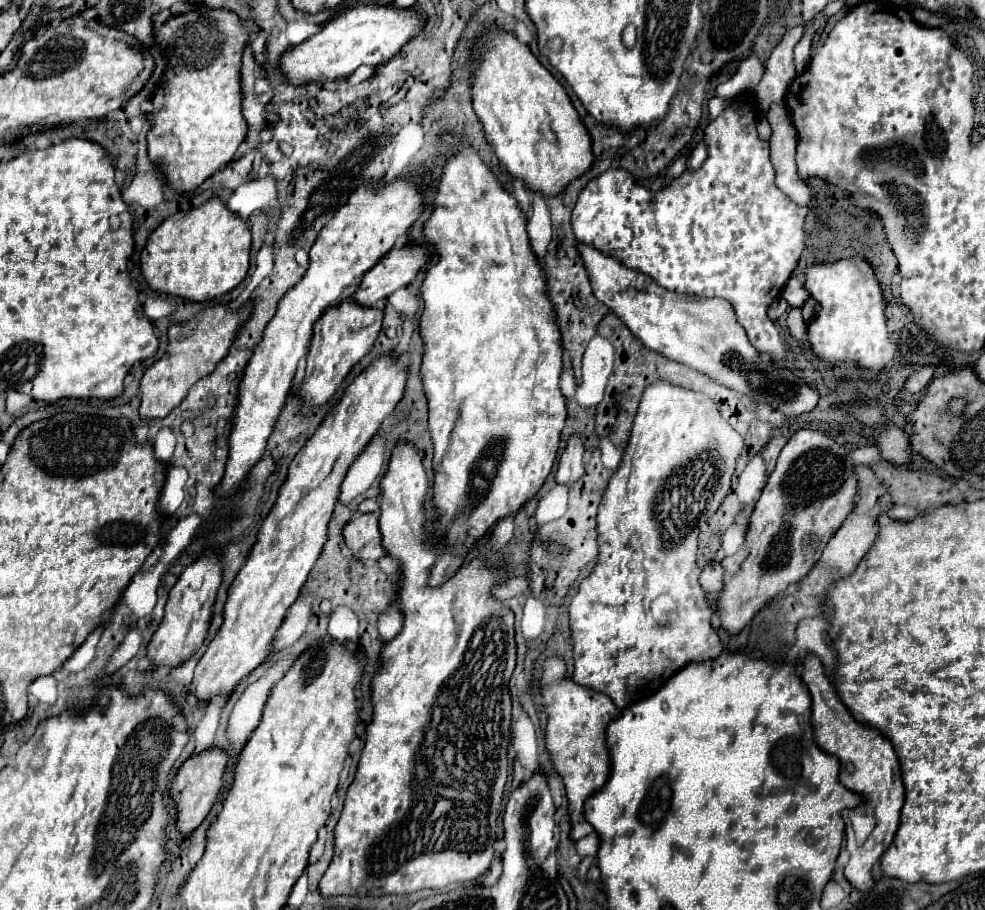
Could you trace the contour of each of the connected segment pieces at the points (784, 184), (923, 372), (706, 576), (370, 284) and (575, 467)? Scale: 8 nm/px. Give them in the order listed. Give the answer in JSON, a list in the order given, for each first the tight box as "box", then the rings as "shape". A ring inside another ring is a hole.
[{"box":[766,104,812,206],"shape":[[[770,104],[766,118],[772,126],[770,150],[772,150],[772,164],[776,170],[776,186],[784,194],[788,194],[796,204],[808,206],[812,200],[812,192],[796,172],[794,156],[796,156],[798,132],[792,130],[790,114],[788,114],[786,106]]]},{"box":[902,366,934,396],"shape":[[[924,366],[924,368],[916,370],[916,372],[906,380],[906,384],[904,384],[902,390],[908,392],[908,394],[912,394],[912,396],[921,394],[928,386],[928,382],[932,380],[932,374],[934,374],[934,366]]]},{"box":[700,562,724,594],"shape":[[[720,562],[706,564],[702,574],[700,574],[700,584],[708,594],[718,594],[724,588],[722,576],[724,576],[724,568],[722,568]]]},{"box":[352,246,428,308],"shape":[[[404,246],[400,250],[392,250],[364,274],[356,294],[352,296],[354,302],[366,308],[382,304],[392,292],[410,284],[428,258],[428,250],[422,248]]]},{"box":[556,436,584,488],"shape":[[[572,436],[568,440],[566,450],[560,456],[560,464],[558,464],[558,472],[556,472],[556,482],[558,484],[566,484],[568,488],[572,488],[584,474],[584,446],[580,442],[578,436]]]}]

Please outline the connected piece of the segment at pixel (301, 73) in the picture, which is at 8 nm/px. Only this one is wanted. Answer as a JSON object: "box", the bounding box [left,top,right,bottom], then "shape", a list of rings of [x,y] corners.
{"box":[278,4,424,86],"shape":[[[358,4],[328,20],[312,38],[286,50],[280,58],[278,70],[292,86],[304,86],[310,82],[318,84],[320,78],[340,80],[350,76],[362,64],[378,66],[388,62],[412,36],[416,36],[416,32],[420,32],[420,26],[424,26],[424,16],[416,14],[412,8],[396,10],[392,6]]]}

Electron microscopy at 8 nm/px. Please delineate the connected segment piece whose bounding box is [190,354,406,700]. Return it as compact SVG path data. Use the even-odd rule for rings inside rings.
M390 354L376 358L354 378L342 400L296 454L288 468L286 482L280 486L276 504L260 526L252 554L228 590L224 624L196 664L190 692L198 700L210 700L214 694L228 696L234 686L270 654L270 646L288 608L298 598L302 584L328 540L328 522L338 504L346 472L380 430L382 422L394 412L404 394L404 384L406 372L394 364Z

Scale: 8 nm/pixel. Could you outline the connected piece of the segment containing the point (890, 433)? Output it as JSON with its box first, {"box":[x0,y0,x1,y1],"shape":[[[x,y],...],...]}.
{"box":[878,428,912,465],"shape":[[[890,428],[882,434],[878,434],[878,438],[880,438],[880,456],[884,460],[890,460],[898,465],[910,463],[912,459],[910,435],[899,428]]]}

